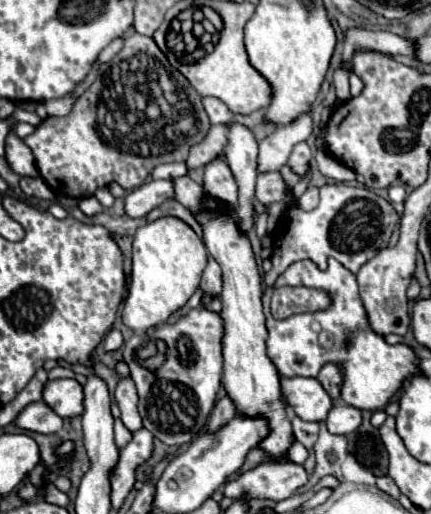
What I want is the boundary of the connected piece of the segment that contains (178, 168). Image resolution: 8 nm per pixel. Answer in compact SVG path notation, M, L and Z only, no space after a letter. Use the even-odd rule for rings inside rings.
M172 162L172 164L160 164L152 170L152 176L166 176L168 180L176 178L176 176L184 176L186 174L186 162Z

